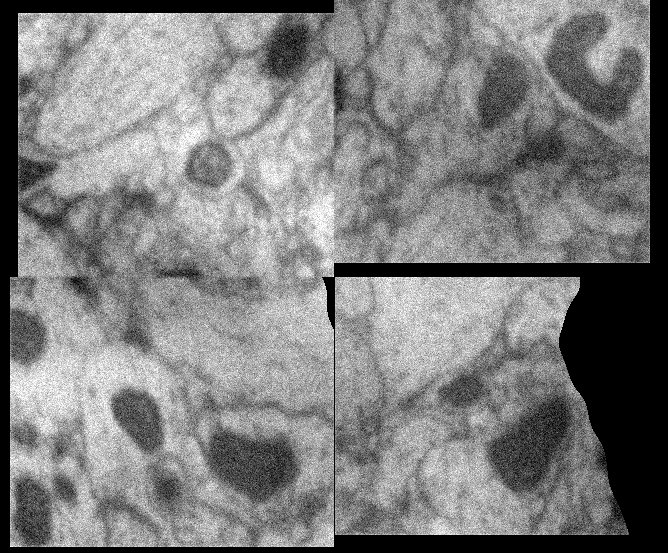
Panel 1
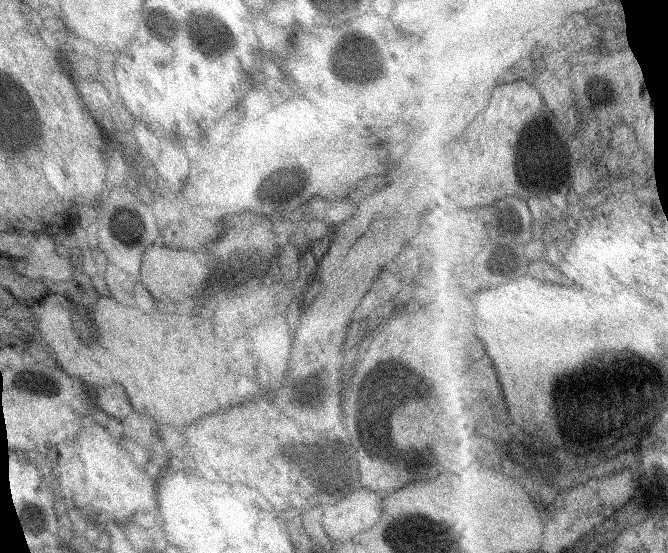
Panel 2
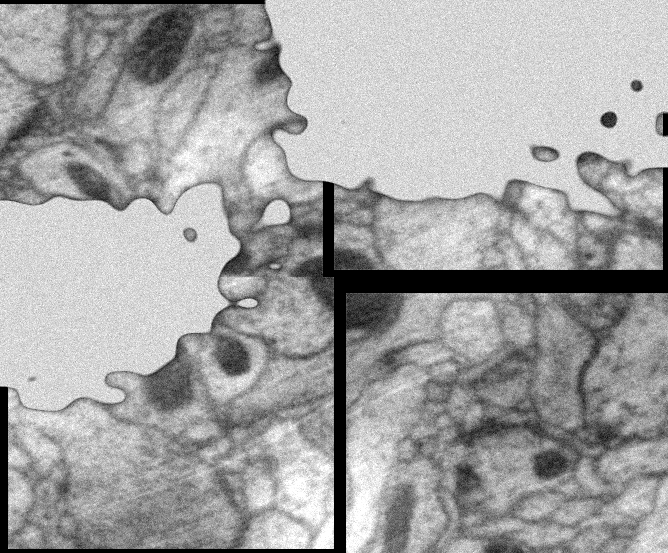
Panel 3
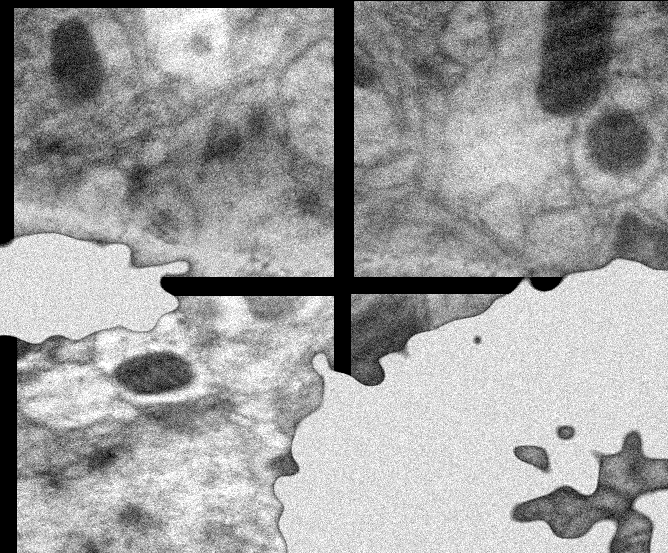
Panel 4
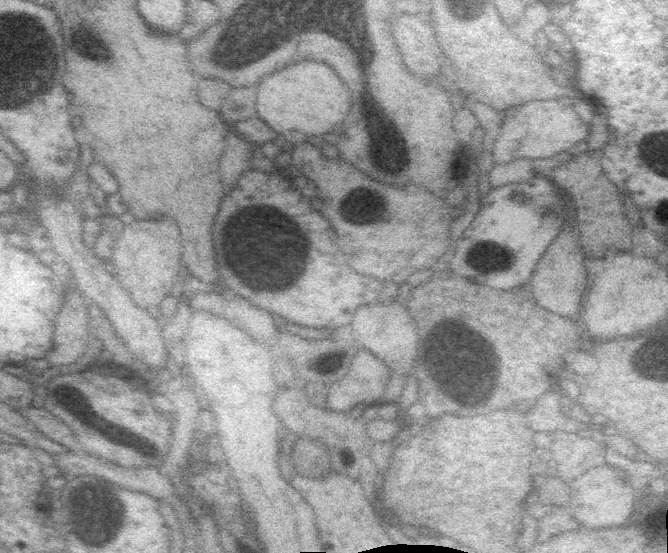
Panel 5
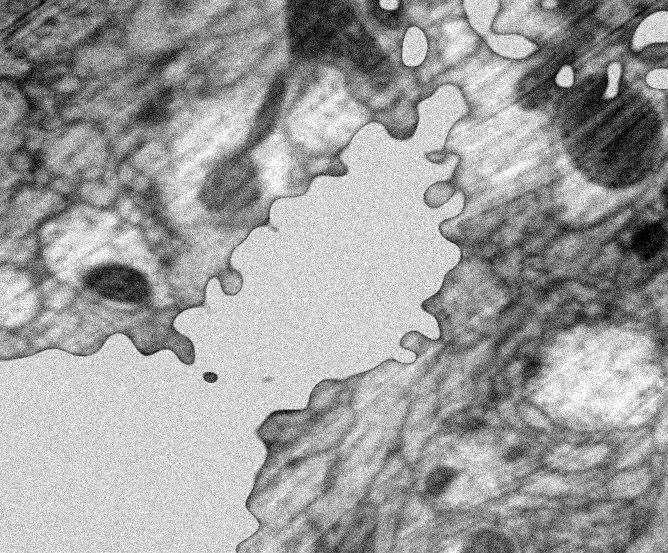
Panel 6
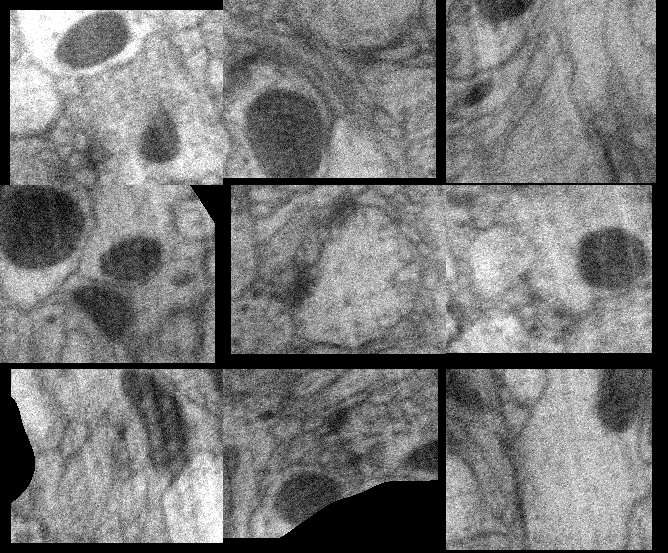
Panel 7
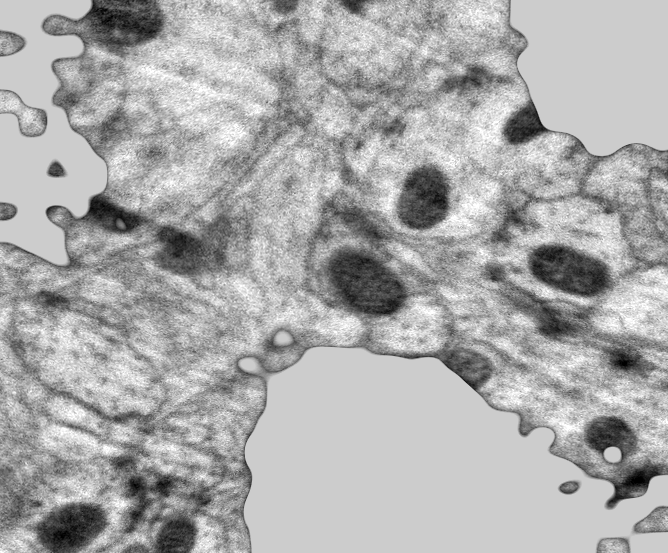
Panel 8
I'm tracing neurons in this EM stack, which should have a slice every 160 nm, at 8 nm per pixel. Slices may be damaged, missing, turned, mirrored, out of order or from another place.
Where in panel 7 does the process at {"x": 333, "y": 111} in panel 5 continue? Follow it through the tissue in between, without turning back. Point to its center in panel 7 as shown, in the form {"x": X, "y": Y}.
{"x": 205, "y": 509}

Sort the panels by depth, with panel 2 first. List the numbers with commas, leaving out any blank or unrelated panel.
2, 1, 8, 4, 7, 6, 5, 3

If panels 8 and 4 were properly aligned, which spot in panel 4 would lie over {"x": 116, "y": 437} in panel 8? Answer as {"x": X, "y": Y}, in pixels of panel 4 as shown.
{"x": 627, "y": 525}

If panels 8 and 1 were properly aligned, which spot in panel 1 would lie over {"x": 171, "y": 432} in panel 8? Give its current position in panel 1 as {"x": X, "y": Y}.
{"x": 371, "y": 144}

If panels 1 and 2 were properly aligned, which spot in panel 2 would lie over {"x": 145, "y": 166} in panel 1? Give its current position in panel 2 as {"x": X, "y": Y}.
{"x": 89, "y": 250}

